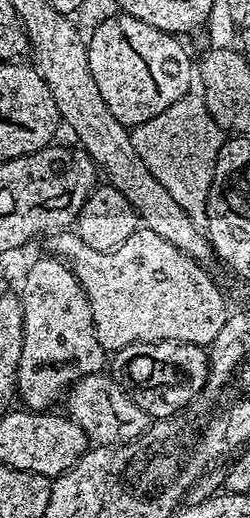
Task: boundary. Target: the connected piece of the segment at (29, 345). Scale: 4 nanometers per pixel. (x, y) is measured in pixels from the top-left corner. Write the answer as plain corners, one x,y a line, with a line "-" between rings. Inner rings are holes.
41,256
29,266
19,289
23,312
23,346
19,352
16,397
20,405
45,412
80,379
102,373
107,352
99,344
81,282
57,258

